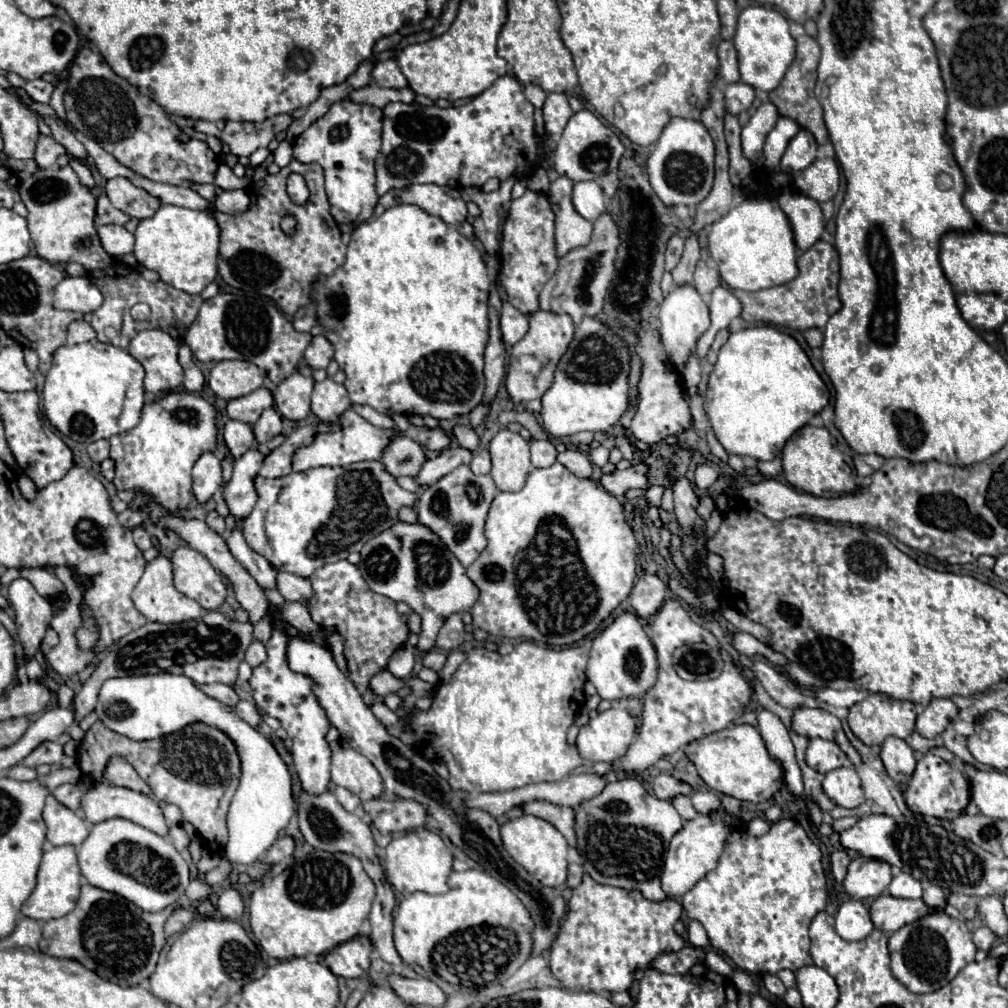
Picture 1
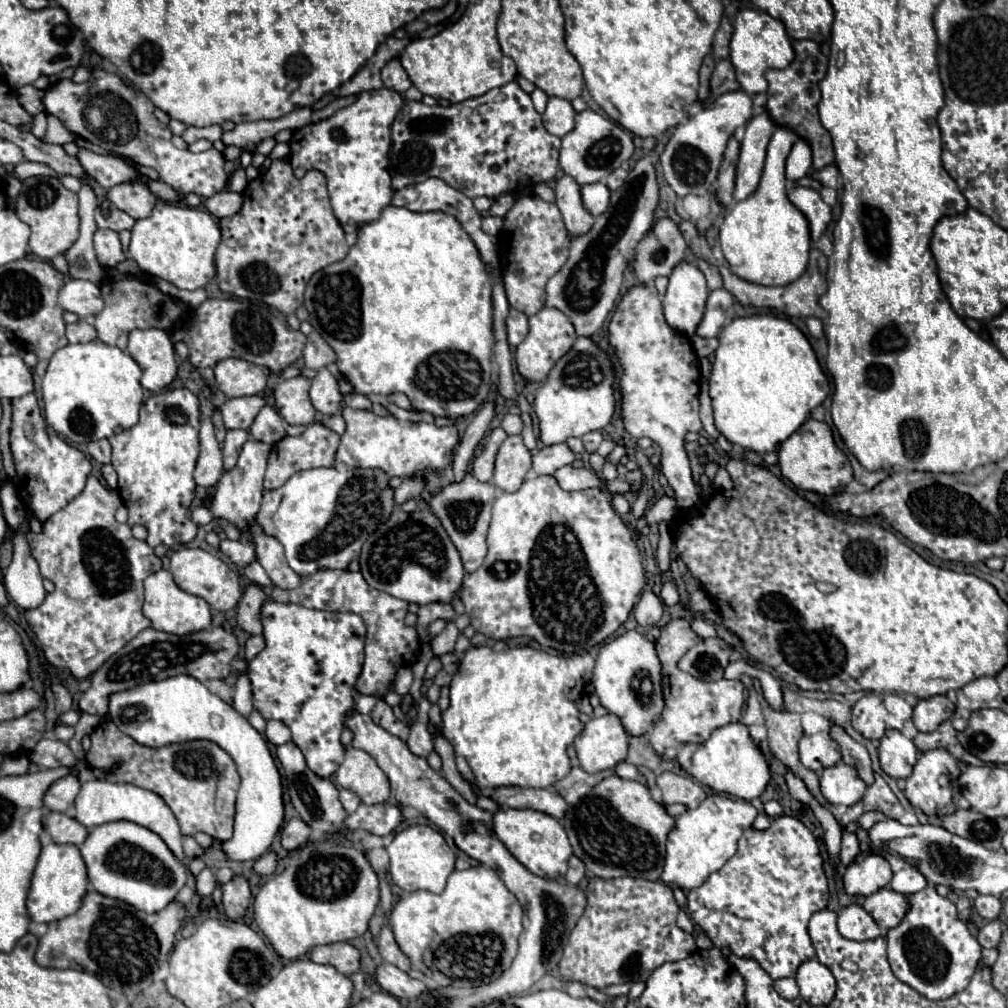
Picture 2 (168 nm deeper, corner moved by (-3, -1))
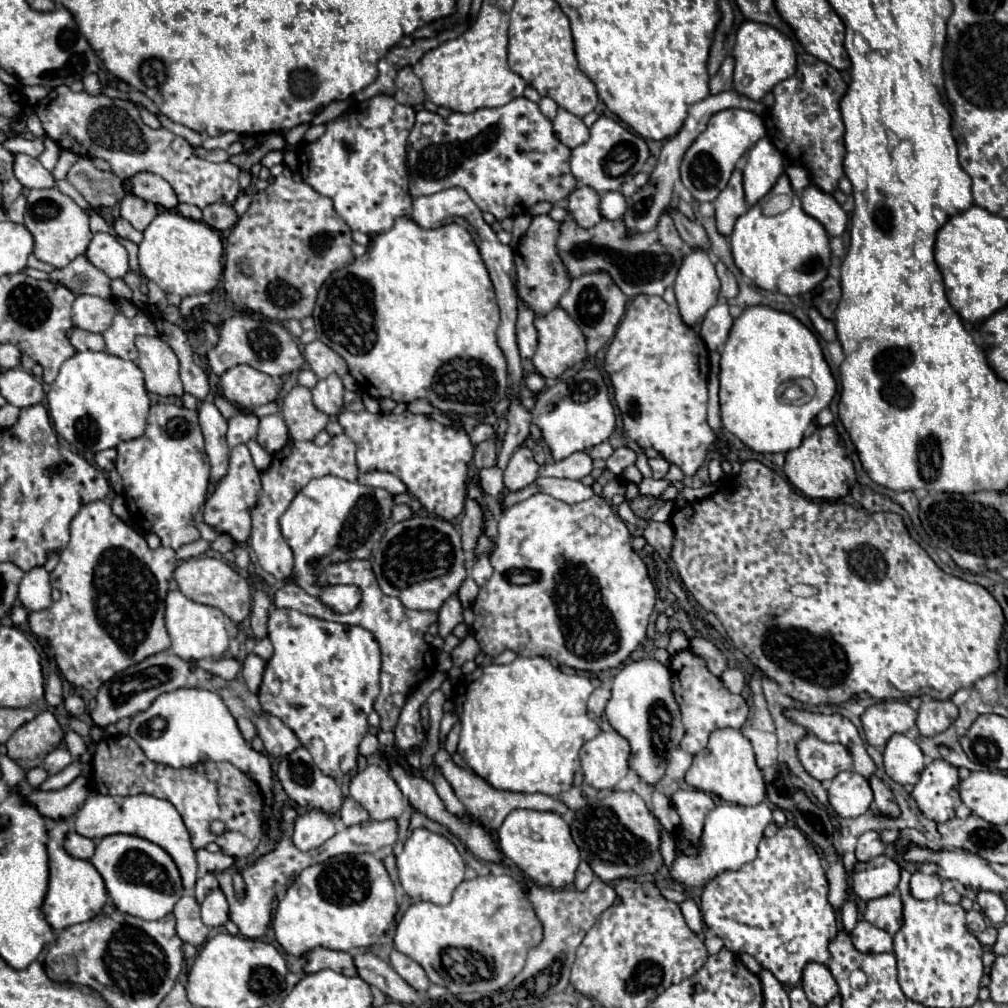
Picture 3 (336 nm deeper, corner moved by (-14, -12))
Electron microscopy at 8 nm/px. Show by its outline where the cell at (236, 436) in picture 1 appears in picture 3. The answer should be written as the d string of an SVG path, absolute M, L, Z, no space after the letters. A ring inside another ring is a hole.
M246 444L234 446L230 450L230 468L228 468L228 474L218 482L214 494L206 500L204 522L210 524L210 526L214 526L218 532L230 534L236 542L248 540L248 536L250 536L250 508L256 504L260 490L262 490L260 474L258 474L258 470L252 464L250 450L246 448Z

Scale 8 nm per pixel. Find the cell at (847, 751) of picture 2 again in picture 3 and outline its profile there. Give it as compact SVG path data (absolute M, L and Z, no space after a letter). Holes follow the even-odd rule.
M870 776L870 788L874 792L874 804L878 810L882 810L882 814L888 816L898 816L898 804L894 802L894 794L890 792L890 788L886 788L886 784L878 778L878 776Z

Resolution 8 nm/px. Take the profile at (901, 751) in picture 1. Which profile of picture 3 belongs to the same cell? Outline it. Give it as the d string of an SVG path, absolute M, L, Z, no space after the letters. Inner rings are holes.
M894 734L884 750L884 768L894 782L902 786L916 784L924 768L924 754L914 740L904 734Z

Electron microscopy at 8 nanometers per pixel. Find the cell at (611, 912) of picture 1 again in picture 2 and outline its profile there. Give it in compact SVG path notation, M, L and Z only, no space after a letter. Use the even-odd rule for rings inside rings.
M591 877L587 885L587 909L571 931L559 961L561 977L591 985L609 997L627 995L633 983L647 981L663 963L681 961L697 951L693 935L675 925L677 913L679 905L673 891L663 881Z

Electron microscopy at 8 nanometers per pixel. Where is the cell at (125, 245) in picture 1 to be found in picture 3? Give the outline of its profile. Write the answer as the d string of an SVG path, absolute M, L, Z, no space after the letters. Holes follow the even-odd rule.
M94 234L88 250L88 260L108 278L124 278L130 272L126 248L110 234Z

